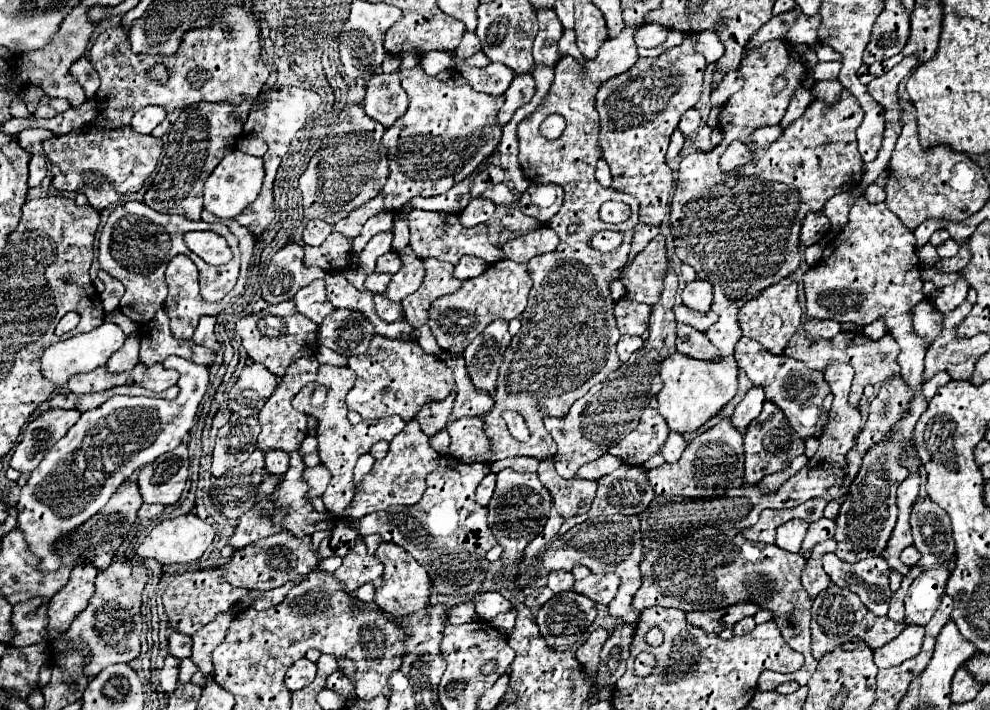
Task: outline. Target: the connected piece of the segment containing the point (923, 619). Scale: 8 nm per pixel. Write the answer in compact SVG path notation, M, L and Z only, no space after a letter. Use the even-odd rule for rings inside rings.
M920 497L914 507L912 507L912 515L910 515L910 525L912 525L912 535L914 535L914 547L922 553L922 559L918 565L922 565L926 571L922 571L922 575L918 579L914 579L914 583L910 585L908 593L906 593L906 623L908 625L926 625L930 621L930 617L934 615L934 611L938 609L938 603L944 595L944 587L948 583L950 571L946 567L948 559L952 559L954 555L954 539L950 535L950 517L928 497Z

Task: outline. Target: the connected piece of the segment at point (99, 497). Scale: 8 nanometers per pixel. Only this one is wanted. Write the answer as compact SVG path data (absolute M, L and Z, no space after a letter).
M174 355L164 361L164 367L180 373L180 393L176 399L164 401L116 395L102 407L84 411L78 423L44 455L22 487L16 503L18 529L26 535L30 551L40 557L42 571L48 573L60 567L60 557L54 547L62 535L96 515L136 469L178 447L194 427L198 405L208 389L208 367Z

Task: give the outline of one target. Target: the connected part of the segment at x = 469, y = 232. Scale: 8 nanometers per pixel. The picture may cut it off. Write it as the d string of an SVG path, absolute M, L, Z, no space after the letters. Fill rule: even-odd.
M410 209L410 211L404 211L402 215L410 223L410 249L420 259L422 257L436 257L436 259L448 261L452 265L456 265L464 255L476 255L488 263L496 263L496 261L504 259L502 249L488 241L488 227L486 225L464 229L460 225L460 215L430 213L430 211L422 211L422 209Z

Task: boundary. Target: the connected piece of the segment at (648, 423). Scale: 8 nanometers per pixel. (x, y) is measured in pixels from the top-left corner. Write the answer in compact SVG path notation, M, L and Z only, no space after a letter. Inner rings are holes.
M656 399L642 411L638 427L622 439L622 443L612 445L608 449L610 455L620 457L626 465L642 465L656 453L660 453L662 443L666 443L666 437L670 433L670 427L662 419L662 415L656 409Z

